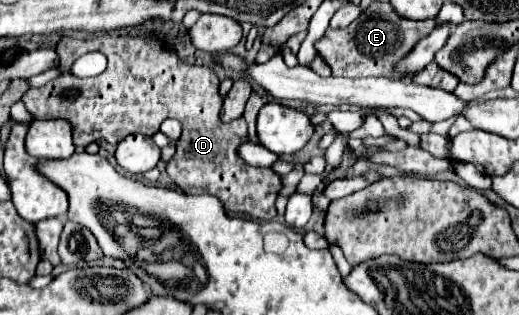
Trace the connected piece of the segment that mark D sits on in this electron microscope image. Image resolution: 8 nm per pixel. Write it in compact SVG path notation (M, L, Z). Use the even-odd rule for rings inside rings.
M63 36L57 44L57 54L59 54L59 76L47 82L39 90L27 90L23 94L25 108L33 118L37 120L47 120L47 118L67 118L73 124L73 142L75 146L87 146L97 140L105 140L109 144L119 144L125 136L139 132L145 136L153 136L159 130L159 124L165 118L177 118L183 124L183 134L179 138L177 154L175 158L167 164L167 174L171 180L185 192L185 194L211 194L221 200L227 212L235 214L249 214L251 218L257 220L273 220L277 216L275 208L275 198L281 190L281 180L279 174L275 174L271 168L257 168L245 164L237 154L235 148L247 138L247 124L243 118L235 120L233 124L223 124L219 120L219 108L223 104L219 96L219 78L215 72L207 66L189 66L187 62L179 60L173 52L165 50L157 40L151 38L131 38L131 36L97 36L89 40L75 40L69 36ZM71 50L79 50L81 54L87 52L101 52L107 56L109 64L103 74L95 78L75 78L71 74L71 64L75 60L75 54Z

